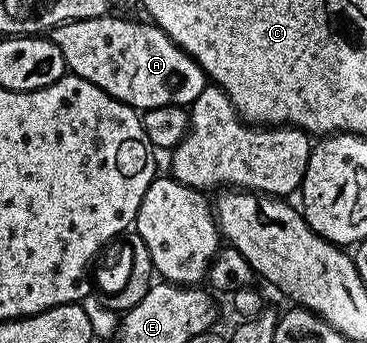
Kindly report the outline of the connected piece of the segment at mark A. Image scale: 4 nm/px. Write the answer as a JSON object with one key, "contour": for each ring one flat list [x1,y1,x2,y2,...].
{"contour":[[112,16,64,22,49,30,50,40,56,43,56,47,60,47,60,55,64,55,67,70,75,77,88,79,88,83,96,83,100,91,139,111,169,105,190,106,196,95,200,95,200,91,204,91,208,83,207,75,202,68,160,26,146,19,129,21,126,17]]}

